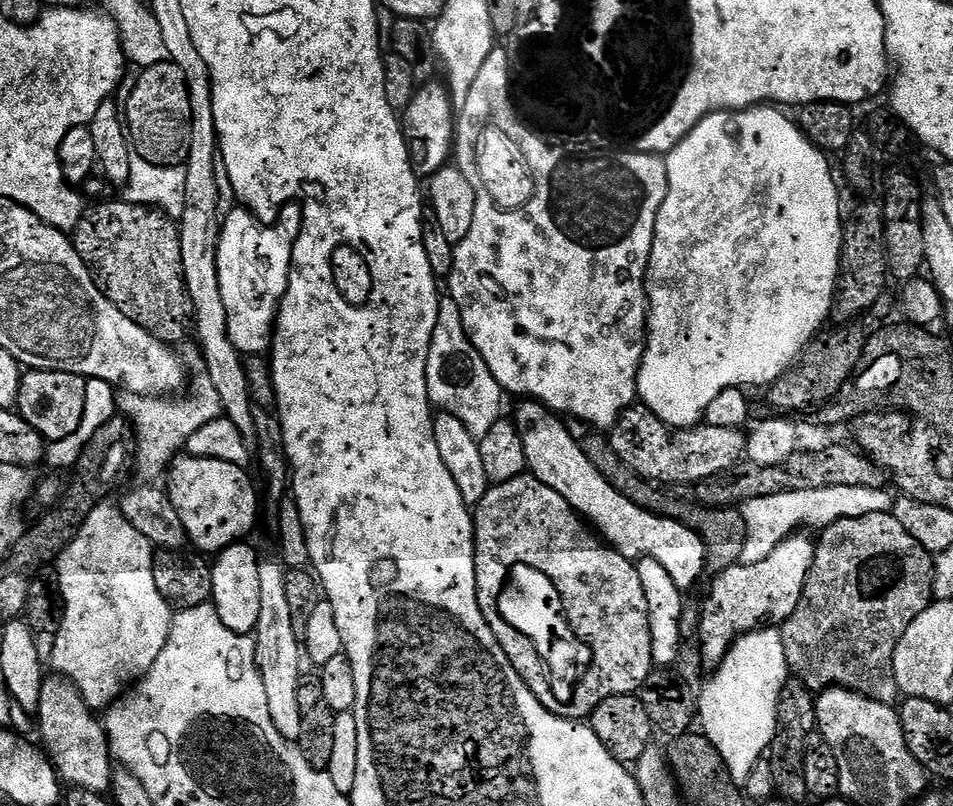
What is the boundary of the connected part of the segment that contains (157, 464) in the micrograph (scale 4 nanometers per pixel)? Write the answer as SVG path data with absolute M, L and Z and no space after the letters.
M200 370L196 377L191 377L190 388L192 384L192 393L189 396L181 395L179 398L165 398L162 396L139 396L133 392L121 391L120 408L125 420L132 425L134 429L134 468L140 471L141 481L156 482L156 480L165 475L166 469L176 459L178 453L187 445L190 434L194 434L194 430L202 430L202 426L206 426L206 422L211 420L219 420L222 416L220 399L218 398L218 390L214 390L214 382L208 376L207 371Z

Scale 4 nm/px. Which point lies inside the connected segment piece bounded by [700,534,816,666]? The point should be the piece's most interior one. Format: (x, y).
(748, 597)

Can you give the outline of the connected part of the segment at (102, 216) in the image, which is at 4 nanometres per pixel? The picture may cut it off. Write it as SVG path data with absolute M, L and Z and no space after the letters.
M117 198L109 204L96 204L87 209L74 229L74 243L82 262L88 267L96 284L126 318L130 318L142 330L154 334L163 344L183 345L188 332L193 331L196 311L188 293L182 270L182 242L177 221L159 208L129 204Z

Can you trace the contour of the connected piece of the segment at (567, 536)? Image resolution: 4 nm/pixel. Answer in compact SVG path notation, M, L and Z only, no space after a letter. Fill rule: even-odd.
M521 478L519 480L511 480L510 482L491 485L487 490L489 492L481 498L480 505L478 505L477 508L475 505L474 508L474 523L476 525L476 597L478 598L478 606L482 610L486 622L492 627L494 638L498 638L498 642L502 646L506 658L510 658L510 666L514 666L517 677L523 680L524 686L528 687L533 696L538 698L541 709L544 708L550 710L555 716L561 716L569 711L565 702L559 700L559 697L556 695L553 680L557 680L558 678L554 675L554 668L543 661L539 654L538 646L532 646L532 644L526 642L522 636L518 636L512 628L508 628L508 626L504 624L502 619L502 606L500 606L502 594L506 594L506 592L520 592L520 590L522 590L522 592L530 592L528 580L524 580L524 570L528 568L528 570L540 574L542 578L546 578L546 580L550 582L550 586L554 586L556 592L558 592L558 602L562 602L562 604L560 604L560 614L556 614L556 616L564 622L566 634L558 634L556 640L558 640L558 642L564 642L564 644L570 644L570 648L572 648L572 660L570 660L570 664L568 664L568 677L566 678L570 678L570 682L574 682L574 678L578 678L578 674L585 674L586 685L588 684L587 707L589 709L594 709L597 708L602 701L605 701L606 698L635 695L636 693L639 693L646 682L646 678L654 670L655 664L653 662L653 646L651 645L650 638L650 618L648 617L648 607L646 606L646 594L642 590L642 578L638 578L636 564L625 558L625 556L623 556L621 552L616 551L616 549L609 548L607 543L605 543L605 541L601 539L587 523L585 523L580 513L573 510L570 506L570 502L566 502L566 498L562 498L562 494L558 494L558 490L550 490L550 486L546 486L541 480L535 478ZM580 576L584 576L584 618L590 616L590 618L588 618L588 620L590 620L588 624L594 624L592 643L594 644L594 648L596 648L596 664L594 664L594 668L591 668L586 673L583 672L581 668L576 668L576 664L580 664L580 600L576 600L576 592L580 592Z

